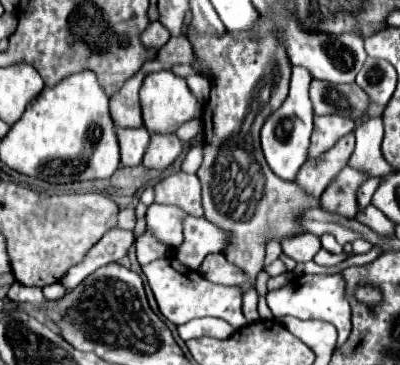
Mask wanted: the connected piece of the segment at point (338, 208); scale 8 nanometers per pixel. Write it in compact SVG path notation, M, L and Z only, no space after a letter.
M345 166L339 176L327 186L327 190L321 194L321 208L329 214L339 214L343 218L355 218L355 188L359 186L359 180L365 180L367 176L361 174L355 168Z

